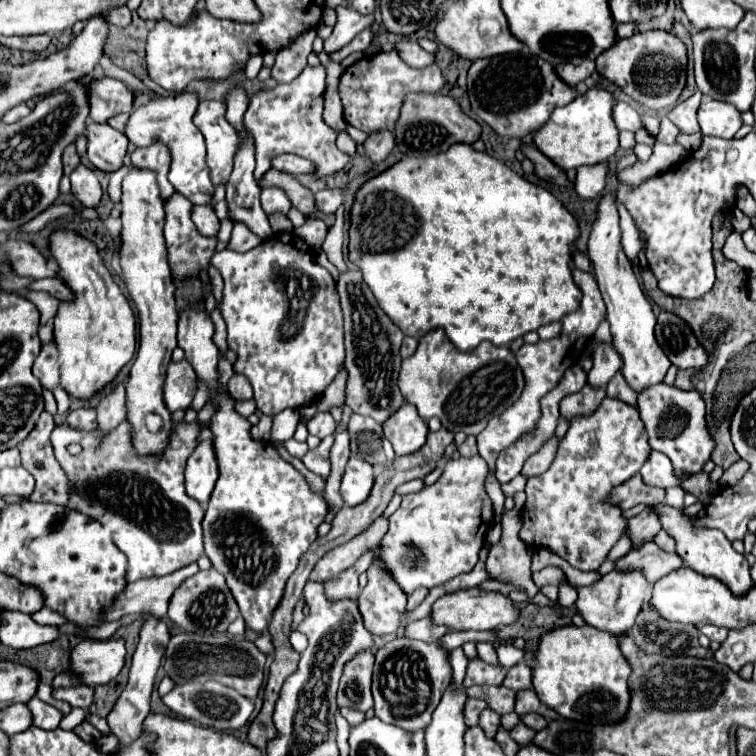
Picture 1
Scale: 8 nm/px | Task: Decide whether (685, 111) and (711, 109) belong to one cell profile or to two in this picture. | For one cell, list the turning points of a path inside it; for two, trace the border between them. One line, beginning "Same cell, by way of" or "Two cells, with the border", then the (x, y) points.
Two cells, with the border (701, 133), (701, 128), (699, 127), (699, 122), (697, 119), (697, 113), (699, 110), (699, 105), (701, 105), (701, 101), (704, 98)

